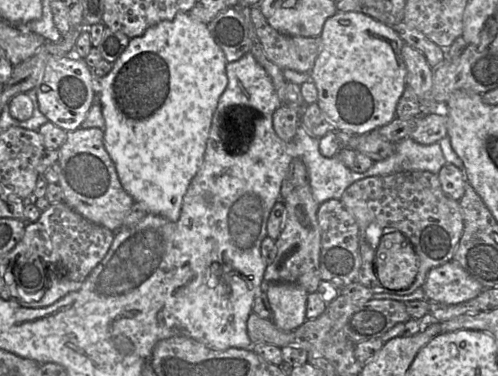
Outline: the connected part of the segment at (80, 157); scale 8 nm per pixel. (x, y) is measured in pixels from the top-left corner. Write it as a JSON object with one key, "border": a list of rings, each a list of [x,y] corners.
{"border":[[[81,127],[67,132],[66,140],[59,148],[58,164],[58,184],[63,190],[64,202],[87,220],[113,232],[122,228],[134,199],[122,187],[115,165],[105,149],[104,129]]]}

